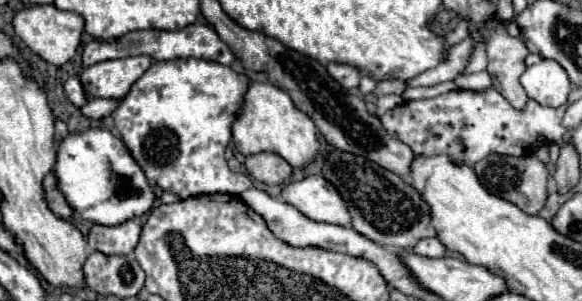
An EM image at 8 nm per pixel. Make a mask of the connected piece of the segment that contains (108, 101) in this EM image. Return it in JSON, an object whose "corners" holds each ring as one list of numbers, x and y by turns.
{"corners":[[90,98,86,106,82,106,82,112,88,118,106,118,118,108,118,104,120,100,114,98]]}

